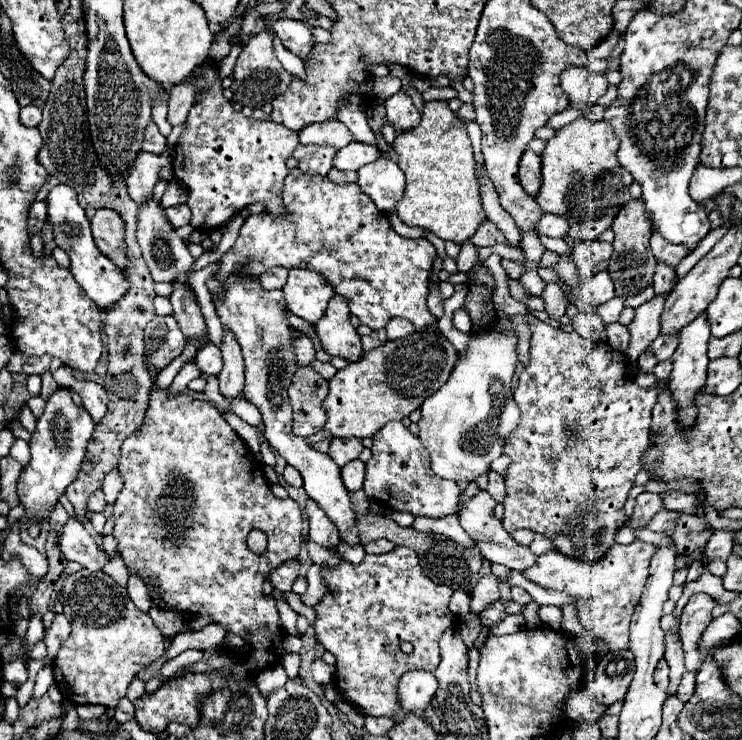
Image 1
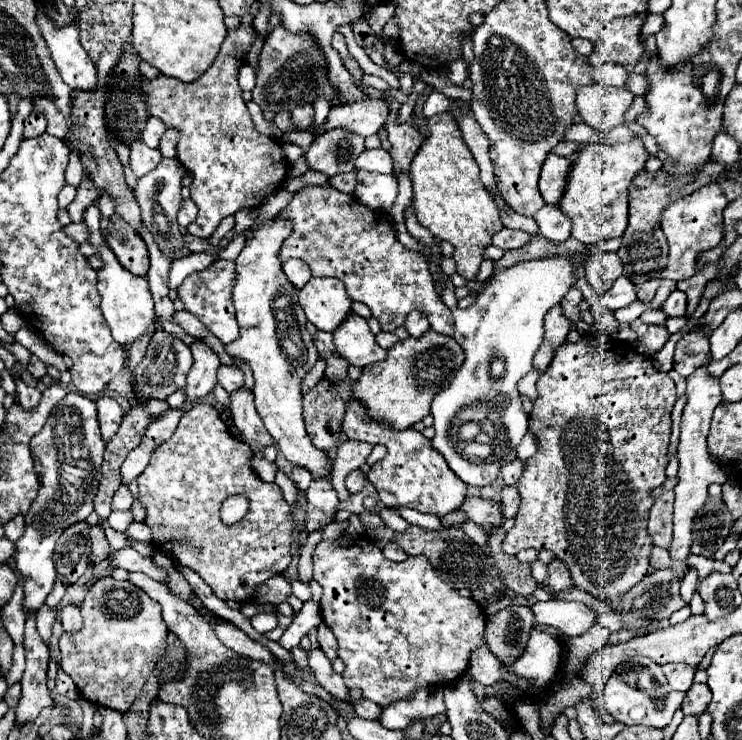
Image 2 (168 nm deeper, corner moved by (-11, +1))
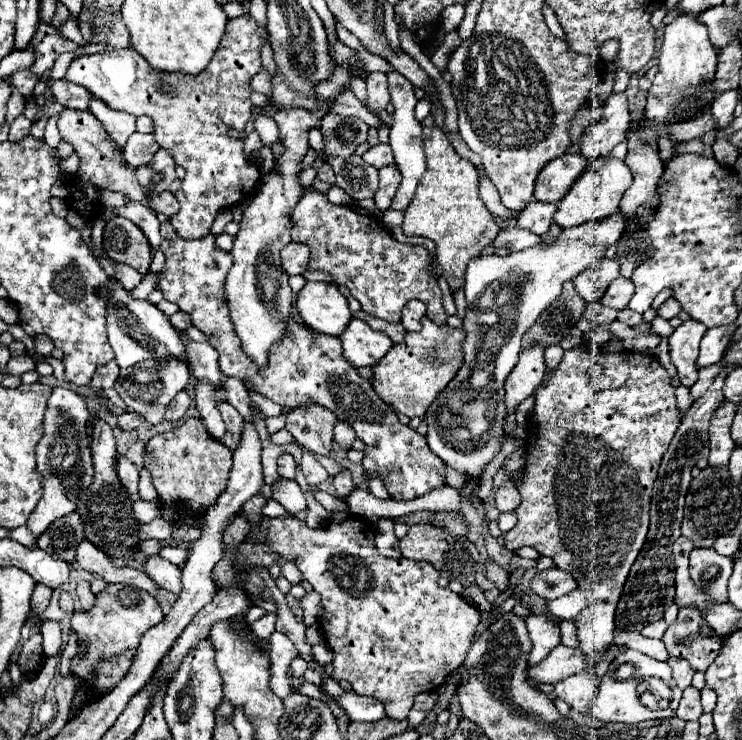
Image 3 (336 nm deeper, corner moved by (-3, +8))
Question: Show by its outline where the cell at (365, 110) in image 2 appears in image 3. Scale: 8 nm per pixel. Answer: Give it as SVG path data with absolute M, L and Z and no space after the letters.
M372 72L366 78L366 88L368 88L368 110L388 106L390 92L388 92L388 78L384 72Z

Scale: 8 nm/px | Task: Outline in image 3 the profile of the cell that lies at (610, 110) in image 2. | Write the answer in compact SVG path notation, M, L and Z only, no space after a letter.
M624 92L610 94L604 104L604 118L584 130L582 138L582 154L588 160L602 160L612 154L614 146L626 140L626 132L630 128L630 112Z

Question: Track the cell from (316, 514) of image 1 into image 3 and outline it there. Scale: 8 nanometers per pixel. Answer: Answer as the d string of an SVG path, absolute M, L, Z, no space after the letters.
M304 452L300 464L302 464L302 472L310 486L316 486L328 478L328 472L324 470L324 466L316 460L316 456L312 452Z

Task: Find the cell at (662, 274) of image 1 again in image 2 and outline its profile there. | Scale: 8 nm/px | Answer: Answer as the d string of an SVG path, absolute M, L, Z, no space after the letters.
M678 289L674 293L670 293L662 311L670 317L684 317L686 315L686 293L678 291Z

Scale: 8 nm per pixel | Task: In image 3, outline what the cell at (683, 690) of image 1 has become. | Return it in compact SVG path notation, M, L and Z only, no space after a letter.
M686 688L680 700L680 706L676 710L676 716L682 720L698 720L702 716L702 706L700 706L700 692L696 688Z

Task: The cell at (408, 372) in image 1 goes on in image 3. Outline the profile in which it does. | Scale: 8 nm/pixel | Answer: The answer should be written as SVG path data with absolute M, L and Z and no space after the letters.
M424 316L422 330L420 332L408 332L406 338L396 344L380 362L372 368L374 378L372 386L376 394L390 404L396 412L406 414L408 418L424 416L428 406L434 402L434 398L448 386L452 376L460 370L460 364L464 364L462 356L462 342L464 342L464 330L462 328L450 328L446 324L438 326L432 320Z

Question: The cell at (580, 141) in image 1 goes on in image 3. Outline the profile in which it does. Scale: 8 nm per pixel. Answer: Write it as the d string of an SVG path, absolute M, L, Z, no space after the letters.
M608 156L604 160L594 160L578 176L578 180L570 188L570 192L560 200L558 210L554 214L554 222L562 228L572 228L572 226L580 226L584 222L608 218L620 210L620 200L622 200L624 192L630 188L630 184L632 184L632 172L628 172L628 166L624 166L622 160L616 160L612 156Z

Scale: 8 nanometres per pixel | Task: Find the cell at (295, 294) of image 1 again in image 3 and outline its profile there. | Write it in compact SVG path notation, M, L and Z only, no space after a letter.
M306 282L296 296L296 306L304 324L322 334L340 336L352 320L348 302L334 284Z

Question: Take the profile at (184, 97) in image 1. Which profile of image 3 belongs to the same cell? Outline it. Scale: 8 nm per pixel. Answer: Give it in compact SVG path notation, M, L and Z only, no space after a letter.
M134 132L128 138L128 144L124 146L124 158L132 168L140 168L152 160L160 146L154 140L154 134L140 134Z

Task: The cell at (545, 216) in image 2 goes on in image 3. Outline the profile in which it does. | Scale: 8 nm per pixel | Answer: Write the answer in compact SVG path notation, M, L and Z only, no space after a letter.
M532 200L520 214L520 218L516 220L516 226L530 230L538 236L542 236L544 232L548 232L550 224L552 224L552 216L556 212L556 204L544 204L538 200Z

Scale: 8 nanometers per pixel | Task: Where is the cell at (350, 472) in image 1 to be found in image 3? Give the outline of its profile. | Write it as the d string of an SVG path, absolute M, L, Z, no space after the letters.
M342 470L334 476L334 488L336 488L336 494L342 502L346 502L346 498L352 494L352 490L356 488L354 482L352 482L352 474L350 470Z

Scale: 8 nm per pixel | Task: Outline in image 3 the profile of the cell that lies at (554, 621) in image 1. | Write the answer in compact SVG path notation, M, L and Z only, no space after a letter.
M574 590L566 596L560 596L556 600L548 602L548 610L552 612L554 618L558 620L576 620L576 616L582 612L582 608L586 606L586 596L580 590Z

